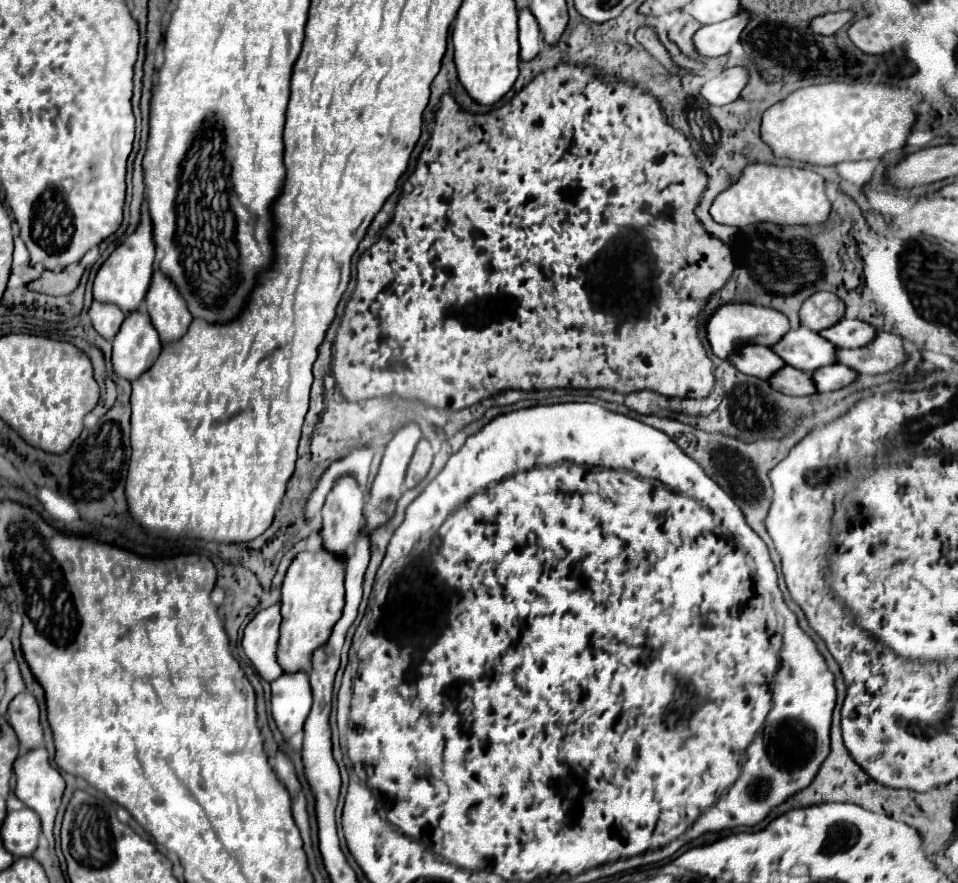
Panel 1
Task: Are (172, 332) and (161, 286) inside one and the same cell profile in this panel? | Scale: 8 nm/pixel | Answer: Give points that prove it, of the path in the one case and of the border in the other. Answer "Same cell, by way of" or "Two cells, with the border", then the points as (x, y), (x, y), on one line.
Same cell, by way of (173, 321), (169, 308), (162, 302)

